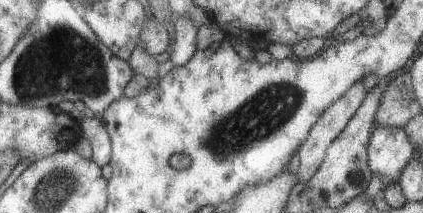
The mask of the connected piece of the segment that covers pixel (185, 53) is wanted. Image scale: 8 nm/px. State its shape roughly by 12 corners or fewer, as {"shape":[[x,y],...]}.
{"shape":[[175,16],[169,59],[182,66],[198,48],[198,25]]}

